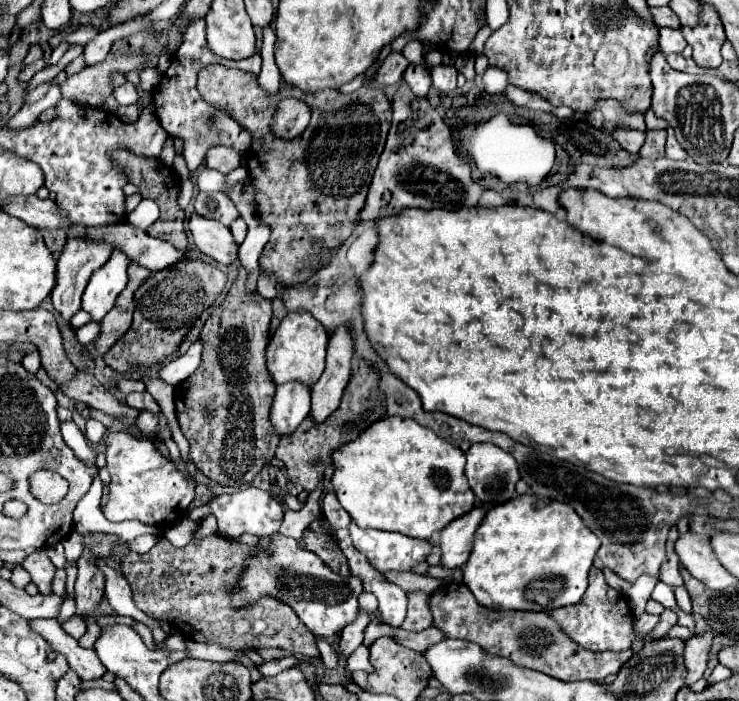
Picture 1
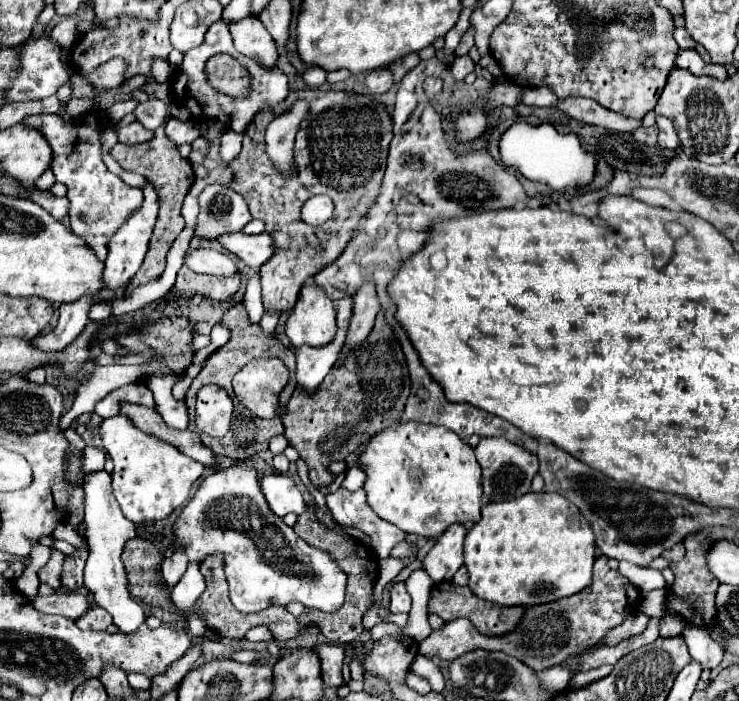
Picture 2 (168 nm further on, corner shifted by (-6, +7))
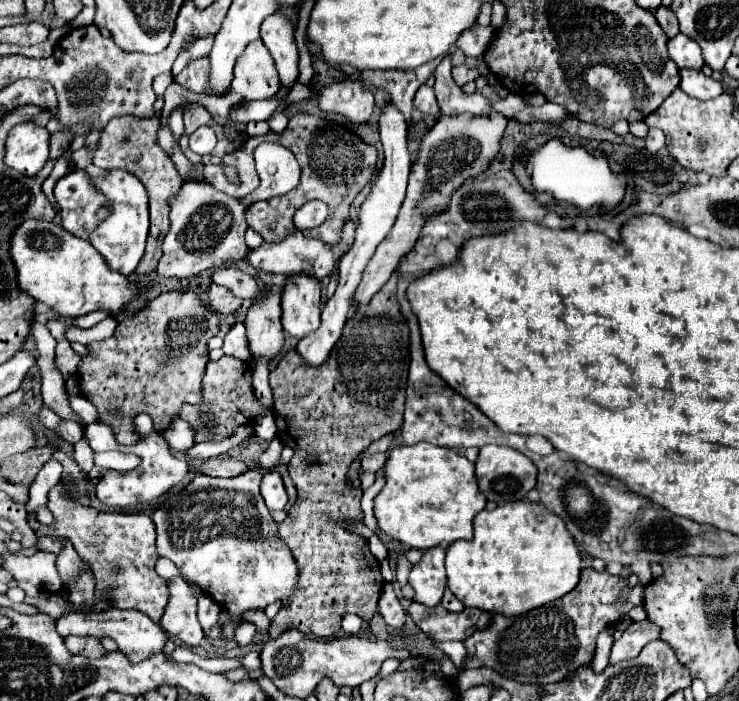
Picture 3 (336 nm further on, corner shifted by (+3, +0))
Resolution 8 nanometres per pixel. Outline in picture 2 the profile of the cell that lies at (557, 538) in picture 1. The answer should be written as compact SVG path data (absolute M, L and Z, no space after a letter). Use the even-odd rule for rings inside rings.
M528 492L508 502L486 504L482 518L478 524L472 524L466 534L464 556L470 574L468 586L478 598L502 606L532 606L578 594L592 584L596 540L590 524L570 500L550 492Z

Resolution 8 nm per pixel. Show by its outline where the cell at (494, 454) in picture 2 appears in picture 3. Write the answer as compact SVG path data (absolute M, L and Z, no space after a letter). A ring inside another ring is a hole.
M485 445L479 451L479 459L475 463L475 473L479 479L481 491L487 495L489 501L497 501L499 505L509 501L525 501L527 493L537 483L537 467L529 457L519 453L511 447L499 447L499 445Z

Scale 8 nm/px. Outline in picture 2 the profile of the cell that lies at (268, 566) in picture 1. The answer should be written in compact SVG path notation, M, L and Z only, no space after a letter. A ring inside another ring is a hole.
M242 464L230 466L226 470L214 472L208 478L204 478L202 486L184 506L180 518L174 524L174 548L178 548L180 544L186 548L190 562L194 560L202 562L206 556L218 552L226 554L224 570L226 570L226 580L230 584L230 600L234 608L242 614L260 612L274 604L286 606L290 602L300 602L310 610L332 614L344 604L346 574L338 568L338 562L334 562L334 558L328 552L306 544L302 538L296 536L292 528L288 528L278 516L272 514L260 492L256 470L246 468Z

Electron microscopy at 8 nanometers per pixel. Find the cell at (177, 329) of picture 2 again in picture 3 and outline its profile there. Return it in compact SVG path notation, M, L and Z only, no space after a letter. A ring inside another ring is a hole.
M195 291L161 293L145 307L121 319L113 337L87 345L89 353L81 359L77 367L77 381L81 395L97 407L99 421L109 423L109 427L113 427L113 433L117 433L117 443L121 445L137 443L137 439L141 439L137 431L133 431L133 419L137 413L153 415L155 429L159 435L163 435L172 419L179 416L183 403L191 405L201 403L201 379L205 373L205 365L209 361L207 341L217 333L219 333L219 315L213 313ZM169 371L173 371L171 377ZM115 409L121 411L119 417L113 415Z

